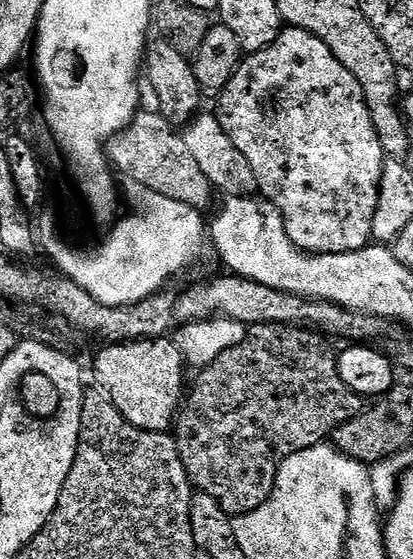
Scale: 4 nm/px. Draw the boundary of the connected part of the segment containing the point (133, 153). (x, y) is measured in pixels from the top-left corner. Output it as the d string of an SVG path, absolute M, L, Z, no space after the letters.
M157 110L139 111L133 122L107 144L106 155L119 177L127 176L139 189L147 188L164 194L164 198L176 198L176 202L184 202L184 206L206 210L210 199L216 196L215 188L200 170L196 158L192 158L183 133Z

